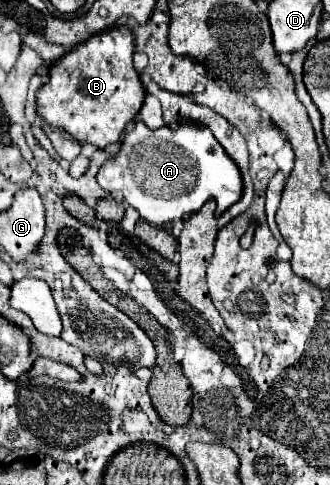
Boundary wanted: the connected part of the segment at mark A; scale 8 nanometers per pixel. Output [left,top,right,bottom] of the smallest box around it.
[97,120,243,226]

